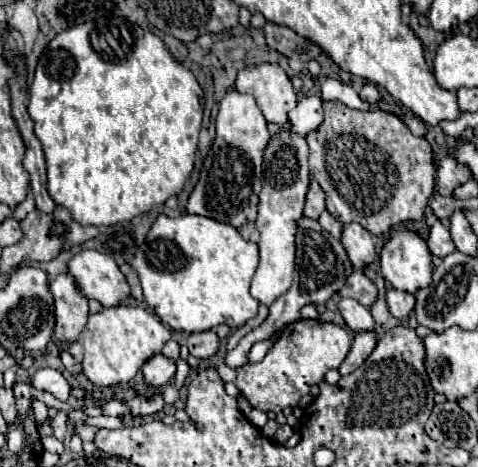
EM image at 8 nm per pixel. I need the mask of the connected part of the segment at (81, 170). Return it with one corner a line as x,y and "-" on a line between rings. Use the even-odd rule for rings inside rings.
123,17
101,19
101,21
87,21
75,27
61,31
41,53
37,69
35,69
33,85
29,88
29,115
35,123
35,135
43,143
43,153
47,159
47,191
57,205
69,209
71,217
81,225
115,225
121,221
131,221
133,217
151,211
155,205
165,203
169,197
181,193
189,173
193,171
195,151
197,151
197,135
201,129
203,107
201,107
201,87
195,75
185,69
179,61
171,57
165,43
153,35
151,31
143,31
139,25
125,21

